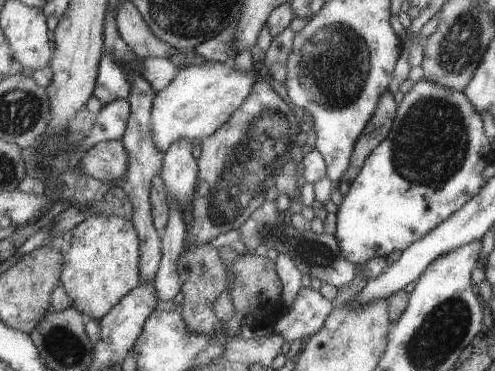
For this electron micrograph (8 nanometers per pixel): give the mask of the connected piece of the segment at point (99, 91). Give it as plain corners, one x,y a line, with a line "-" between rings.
100,55
95,80
92,95
102,105
115,99
127,98
129,82
126,81
125,70
117,66
113,57

